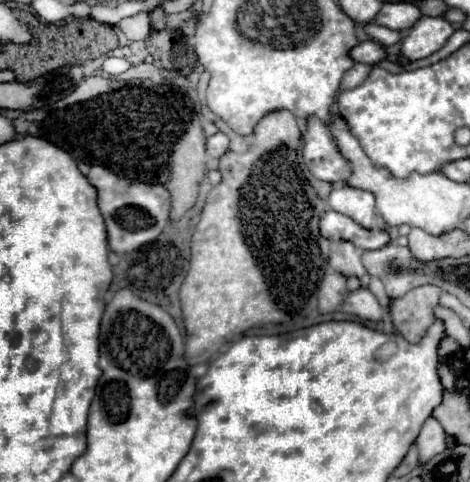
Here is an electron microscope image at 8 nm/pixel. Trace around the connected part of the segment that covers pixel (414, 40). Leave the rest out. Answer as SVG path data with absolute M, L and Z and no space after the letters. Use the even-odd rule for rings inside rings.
M424 16L410 28L408 36L402 40L402 54L408 60L428 58L438 52L452 34L454 28L446 18Z

